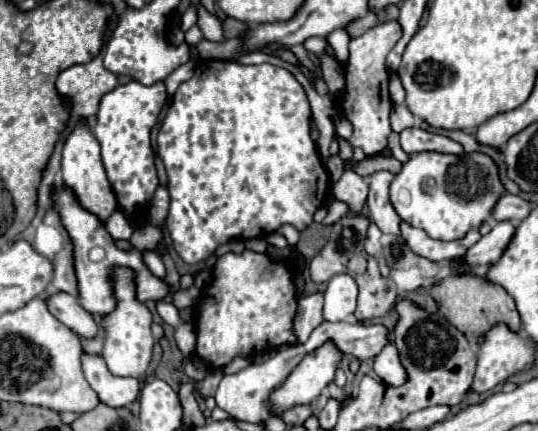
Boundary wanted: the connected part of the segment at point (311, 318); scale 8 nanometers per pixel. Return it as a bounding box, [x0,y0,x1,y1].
[292,293,324,343]

